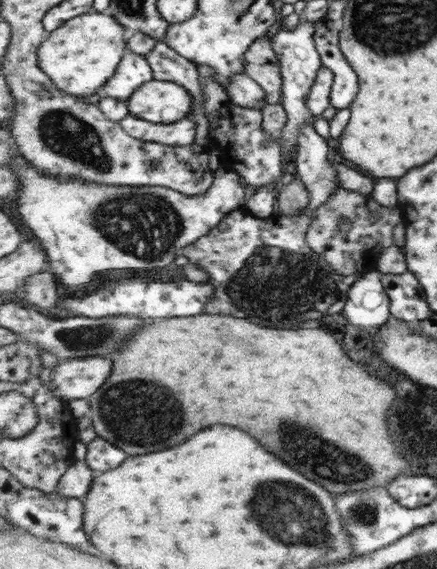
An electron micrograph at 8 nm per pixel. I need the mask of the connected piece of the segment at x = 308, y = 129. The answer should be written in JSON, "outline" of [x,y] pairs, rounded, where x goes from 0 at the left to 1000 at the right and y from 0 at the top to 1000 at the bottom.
{"outline":[[[712,214],[686,227],[677,279],[680,306],[709,336],[707,360],[670,381],[719,371],[739,360],[776,330],[773,304],[753,283],[753,258],[744,243]]]}

